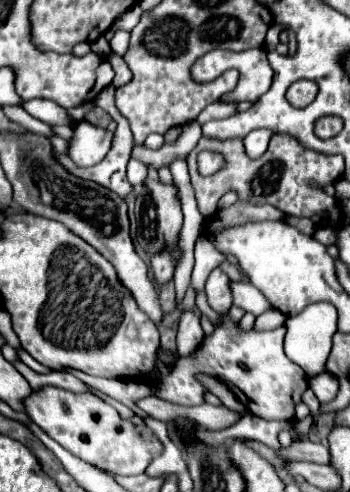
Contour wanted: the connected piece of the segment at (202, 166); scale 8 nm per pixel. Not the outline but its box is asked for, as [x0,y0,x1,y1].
[198,151,222,174]

